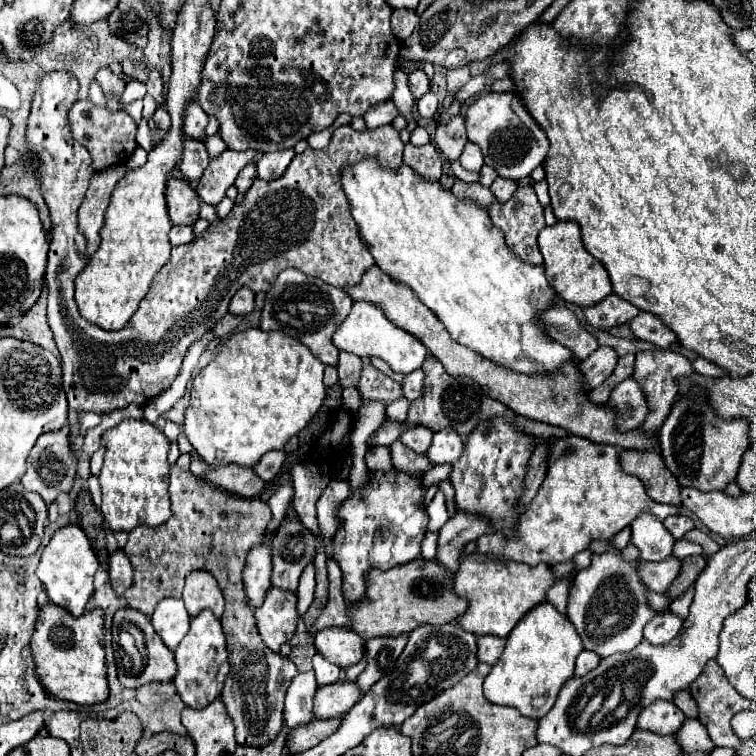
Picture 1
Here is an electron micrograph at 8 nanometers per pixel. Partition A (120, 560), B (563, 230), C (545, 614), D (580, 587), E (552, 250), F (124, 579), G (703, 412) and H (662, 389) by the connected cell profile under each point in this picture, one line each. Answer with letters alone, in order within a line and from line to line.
A F
B E
C
D
G
H

